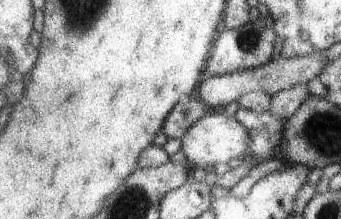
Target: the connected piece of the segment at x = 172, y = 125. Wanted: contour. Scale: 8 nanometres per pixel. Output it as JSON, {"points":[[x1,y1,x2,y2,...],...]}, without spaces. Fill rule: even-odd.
{"points":[[184,95,177,107,171,112,164,125,163,133,170,138,183,139,188,131,211,111,201,98]]}

